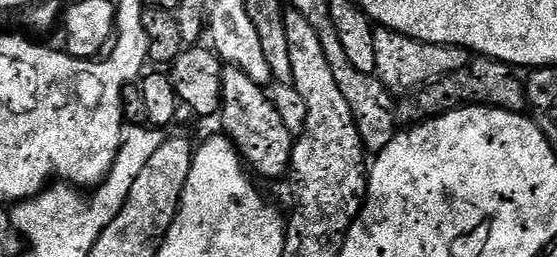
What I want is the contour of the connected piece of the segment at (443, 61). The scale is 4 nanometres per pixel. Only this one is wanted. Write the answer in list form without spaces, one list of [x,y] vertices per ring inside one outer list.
[[[374,29],[376,77],[390,92],[412,92],[428,82],[446,78],[451,72],[463,68],[471,61],[464,46],[440,46],[419,38],[403,36],[399,30]]]

